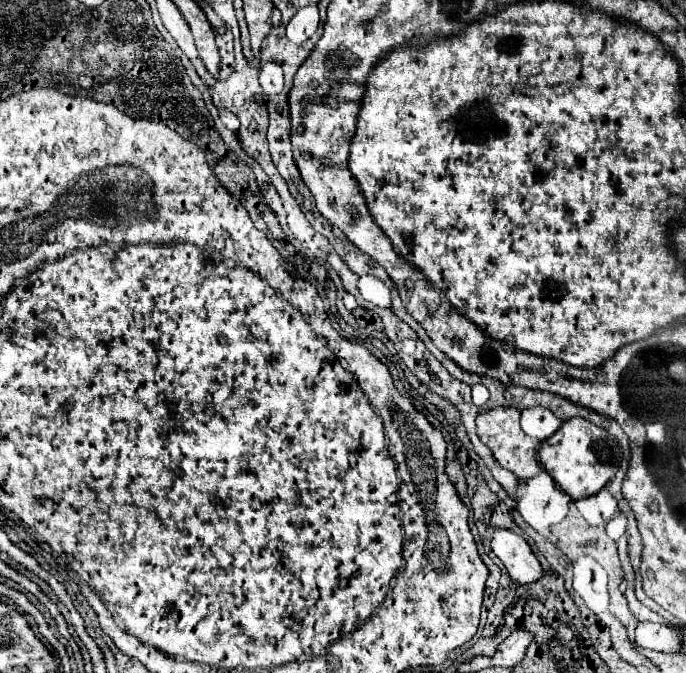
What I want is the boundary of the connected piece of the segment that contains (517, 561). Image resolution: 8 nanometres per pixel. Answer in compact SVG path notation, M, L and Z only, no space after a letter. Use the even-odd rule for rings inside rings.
M497 528L491 538L491 550L503 562L515 582L529 584L543 576L543 568L535 558L529 542L519 534L505 528Z

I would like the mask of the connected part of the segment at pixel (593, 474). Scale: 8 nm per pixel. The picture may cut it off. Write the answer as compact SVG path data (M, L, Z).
M569 418L553 436L541 442L539 460L545 472L549 472L549 476L563 488L563 492L571 496L571 500L579 500L597 494L617 474L621 464L621 446L607 430L591 424L589 420Z

